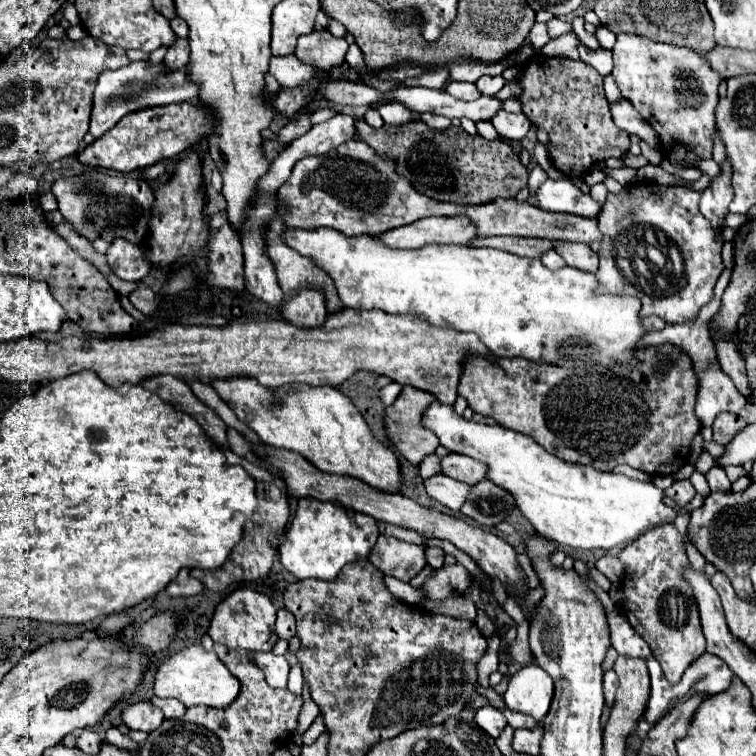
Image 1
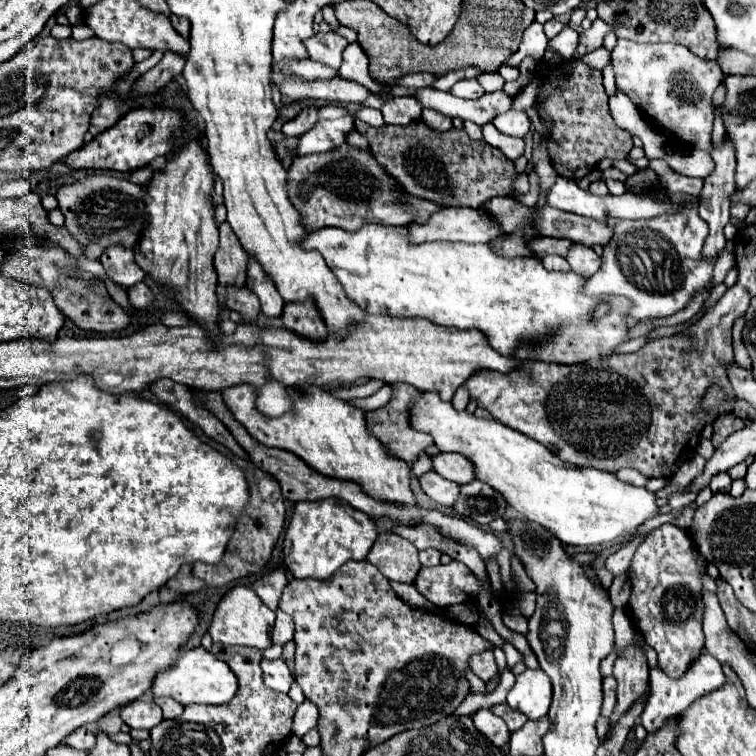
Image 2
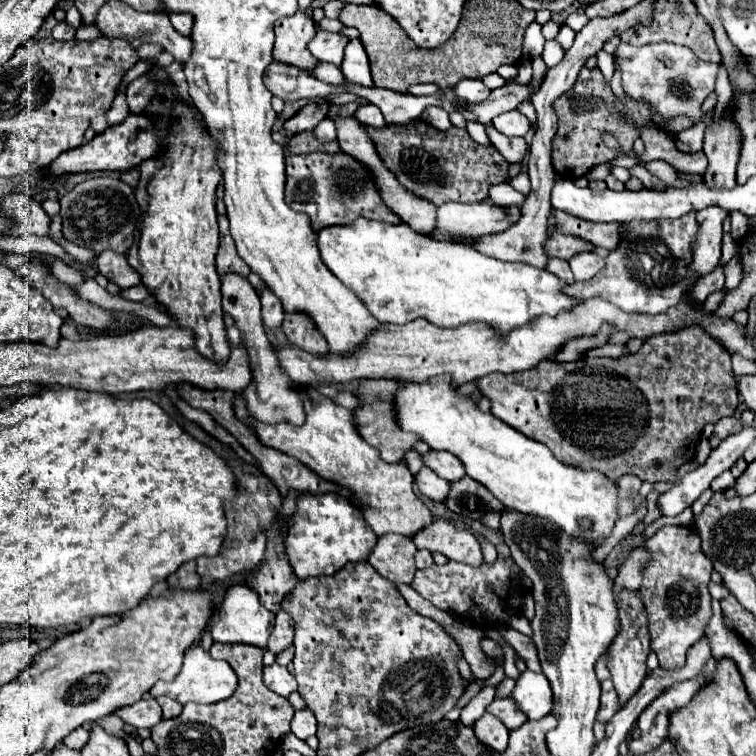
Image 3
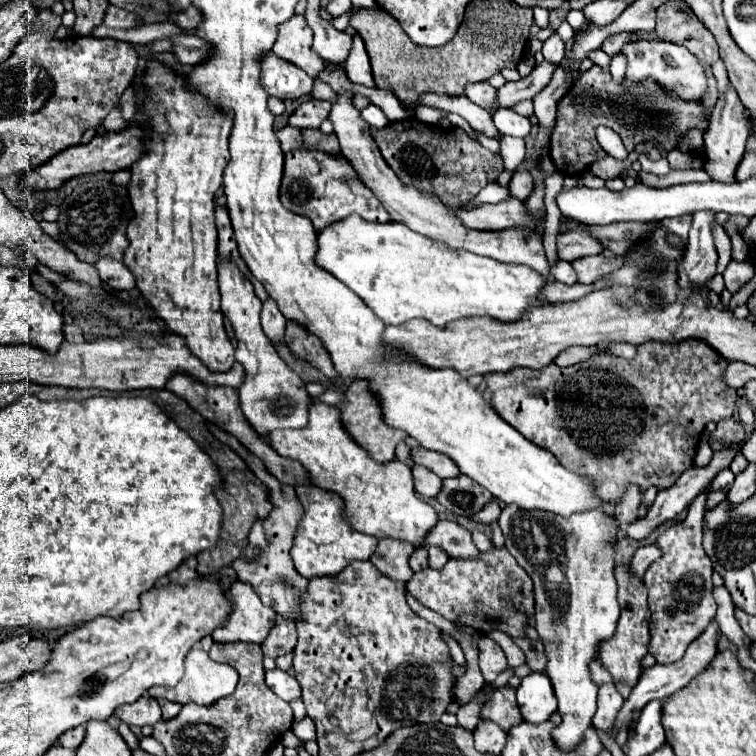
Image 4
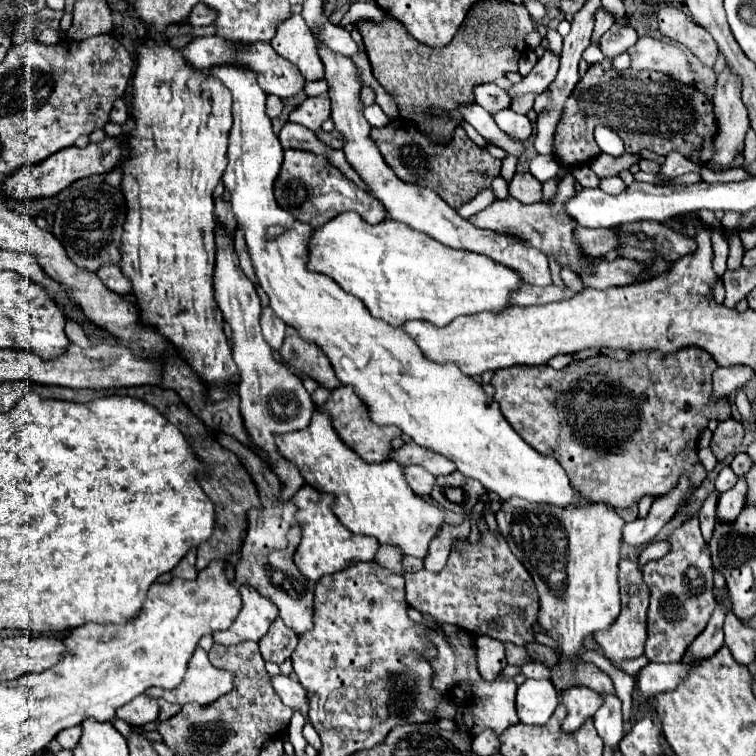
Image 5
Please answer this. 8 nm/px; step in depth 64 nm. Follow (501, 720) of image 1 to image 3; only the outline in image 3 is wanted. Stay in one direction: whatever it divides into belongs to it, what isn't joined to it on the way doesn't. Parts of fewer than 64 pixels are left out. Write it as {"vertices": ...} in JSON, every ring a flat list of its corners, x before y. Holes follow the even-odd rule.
{"vertices":[[484,712,474,722,474,732,480,742,486,742,486,746,504,752,508,746,508,728,490,712]]}

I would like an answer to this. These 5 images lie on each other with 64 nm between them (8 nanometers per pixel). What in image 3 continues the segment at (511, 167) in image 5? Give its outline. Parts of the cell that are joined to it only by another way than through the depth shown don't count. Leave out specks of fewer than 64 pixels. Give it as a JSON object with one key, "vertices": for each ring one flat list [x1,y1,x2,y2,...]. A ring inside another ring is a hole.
{"vertices":[[492,124,486,126,486,134,488,134,492,146,494,146,510,164,520,162,520,160,524,158,526,146,528,146,528,144,524,142,524,138,508,138,508,136,500,134]]}

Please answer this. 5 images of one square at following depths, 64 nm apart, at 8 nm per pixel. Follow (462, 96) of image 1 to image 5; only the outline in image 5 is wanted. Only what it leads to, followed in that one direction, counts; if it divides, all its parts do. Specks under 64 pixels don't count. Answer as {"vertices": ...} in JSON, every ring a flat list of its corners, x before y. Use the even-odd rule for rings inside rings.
{"vertices":[[482,84,474,88,474,102,480,104,486,112,496,114,502,108,510,106,510,98,506,98,506,92,498,88,496,84]]}

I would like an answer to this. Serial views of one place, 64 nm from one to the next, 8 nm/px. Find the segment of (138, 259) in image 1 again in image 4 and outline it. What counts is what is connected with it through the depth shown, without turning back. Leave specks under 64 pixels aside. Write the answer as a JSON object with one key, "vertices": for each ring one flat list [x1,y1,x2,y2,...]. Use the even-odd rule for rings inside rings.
{"vertices":[[104,256,96,262,96,270,100,274,100,278,104,282,108,282,108,286,112,290,132,290,136,286,136,278,134,274,126,268,126,264,114,260,112,256]]}

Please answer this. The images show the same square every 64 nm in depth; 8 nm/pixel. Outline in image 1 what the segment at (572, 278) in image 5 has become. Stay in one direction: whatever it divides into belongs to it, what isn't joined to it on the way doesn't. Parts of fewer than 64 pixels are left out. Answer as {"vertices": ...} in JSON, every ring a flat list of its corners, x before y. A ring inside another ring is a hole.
{"vertices":[[548,250,546,254,542,254,542,262,544,262,544,266,548,266,550,270,556,270,556,268,562,268,566,262,554,252,554,250]]}

